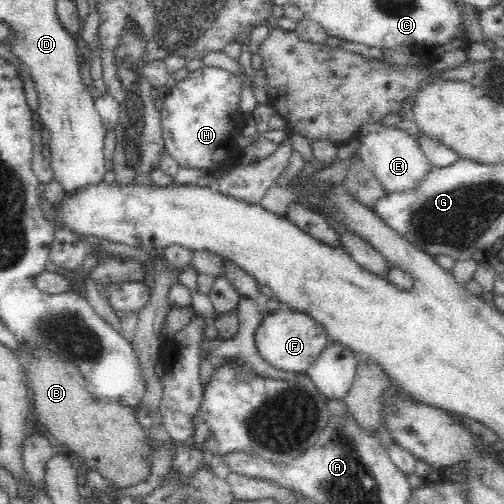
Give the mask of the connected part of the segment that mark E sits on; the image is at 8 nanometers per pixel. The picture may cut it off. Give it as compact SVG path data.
M380 122L366 123L356 134L361 143L360 157L366 168L380 181L385 193L399 193L418 188L421 180L433 169L427 156L420 150L414 134L398 129L396 126L382 127Z

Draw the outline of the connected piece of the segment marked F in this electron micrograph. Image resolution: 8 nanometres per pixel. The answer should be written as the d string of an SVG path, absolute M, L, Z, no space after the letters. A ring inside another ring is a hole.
M281 304L273 313L267 312L256 329L255 341L262 359L272 366L288 372L305 372L318 358L320 352L330 344L324 327L310 316Z

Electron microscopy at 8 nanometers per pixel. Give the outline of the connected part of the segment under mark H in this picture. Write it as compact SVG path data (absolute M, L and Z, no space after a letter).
M202 64L170 89L161 110L162 139L165 152L179 166L215 172L240 162L242 147L238 138L247 118L240 109L242 86L239 76Z

